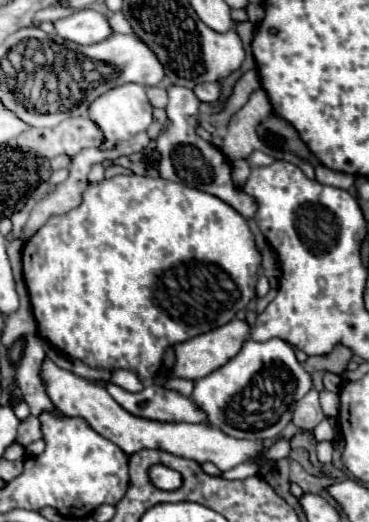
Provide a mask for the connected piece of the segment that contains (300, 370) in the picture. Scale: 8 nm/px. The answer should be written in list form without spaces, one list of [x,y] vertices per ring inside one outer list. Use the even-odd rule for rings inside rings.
[[[281,338],[267,342],[245,340],[243,348],[225,366],[195,382],[193,402],[205,412],[207,424],[231,438],[271,440],[291,422],[295,404],[313,388],[309,372],[295,358],[293,348]]]

